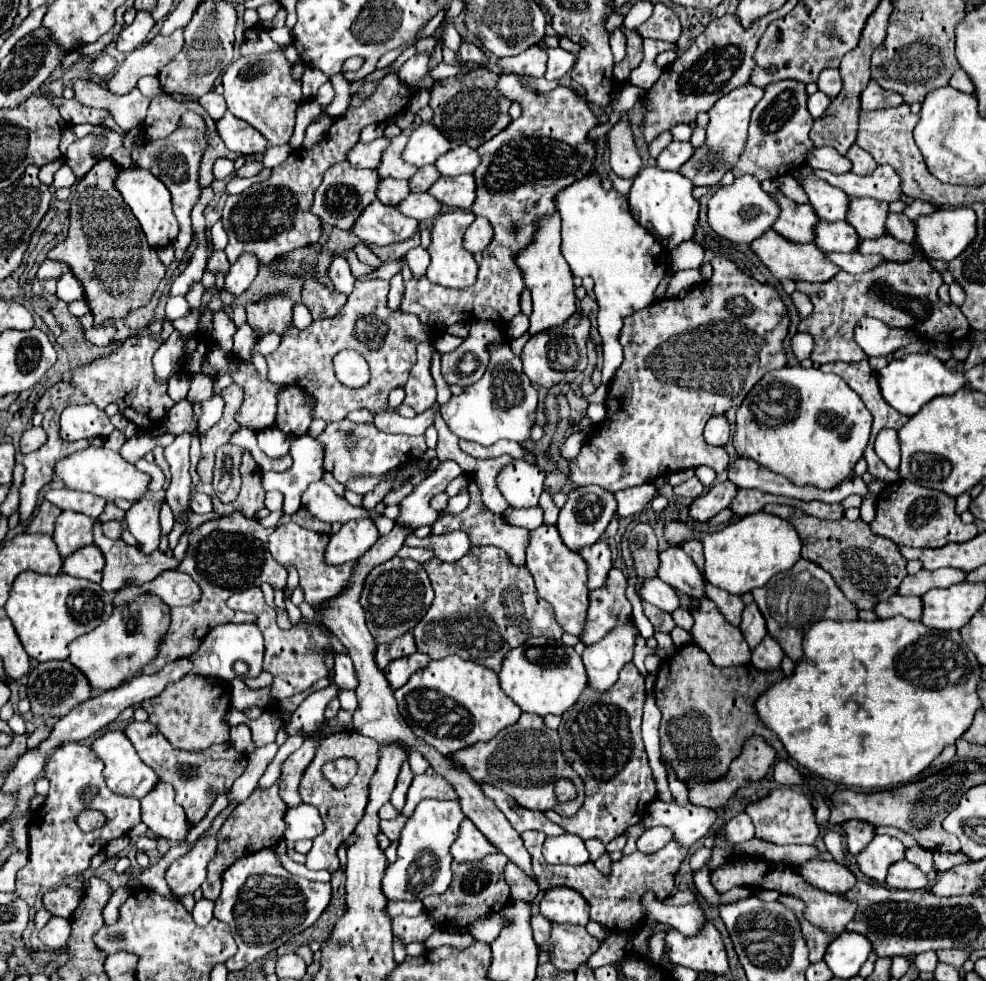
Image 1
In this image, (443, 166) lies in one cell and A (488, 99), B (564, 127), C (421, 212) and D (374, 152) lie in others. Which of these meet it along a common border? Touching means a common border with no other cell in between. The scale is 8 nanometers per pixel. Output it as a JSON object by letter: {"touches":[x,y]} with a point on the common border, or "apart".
{"A":{"touches":[464,144]},"B":{"touches":[466,173]},"C":"apart","D":"apart"}

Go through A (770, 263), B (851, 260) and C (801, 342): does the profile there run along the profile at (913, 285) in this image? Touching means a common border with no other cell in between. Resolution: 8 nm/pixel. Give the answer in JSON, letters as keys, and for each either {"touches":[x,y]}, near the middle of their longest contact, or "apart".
{"A":{"touches":[818,282]},"B":{"touches":[861,272]},"C":{"touches":[813,340]}}

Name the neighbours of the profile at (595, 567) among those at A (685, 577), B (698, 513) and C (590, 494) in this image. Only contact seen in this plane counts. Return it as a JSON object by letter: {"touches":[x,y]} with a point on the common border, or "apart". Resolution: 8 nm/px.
{"A":"apart","B":"apart","C":{"touches":[588,546]}}

